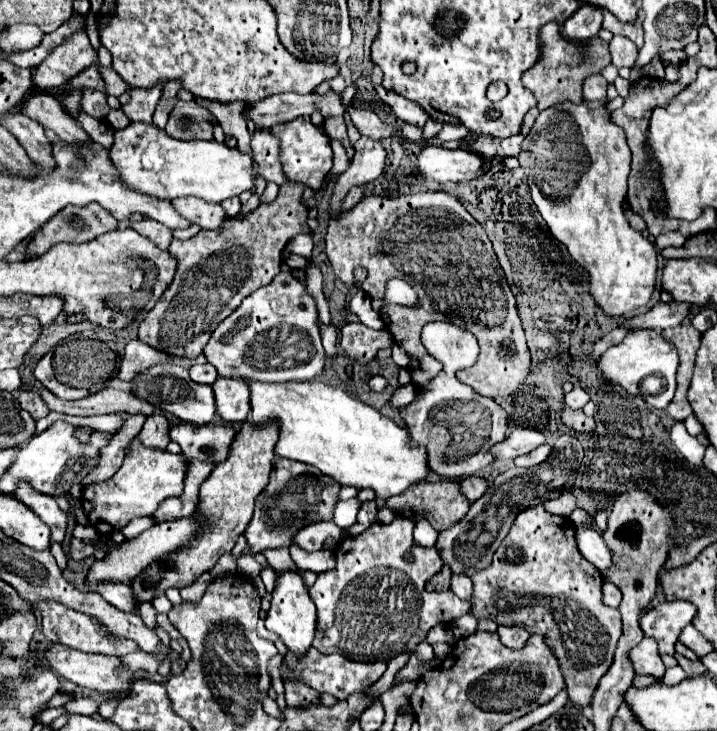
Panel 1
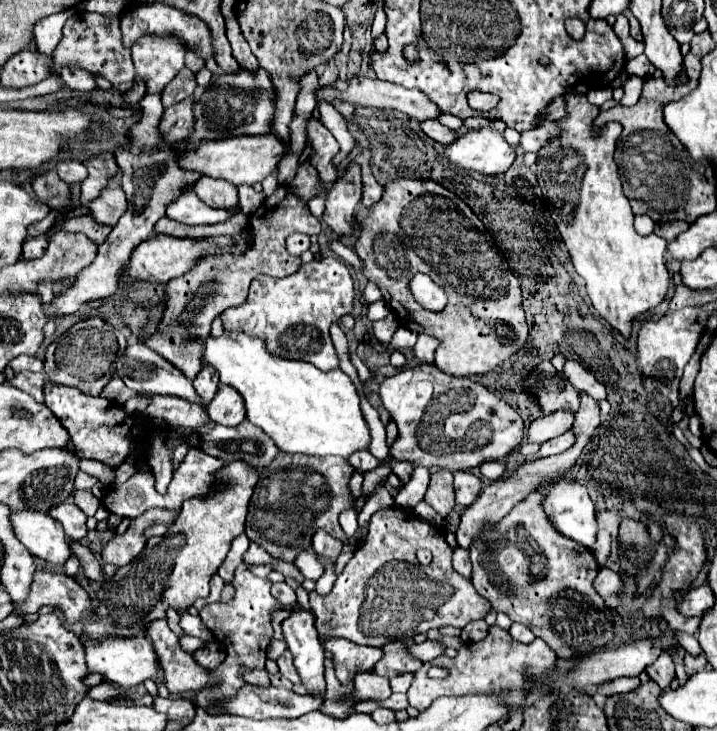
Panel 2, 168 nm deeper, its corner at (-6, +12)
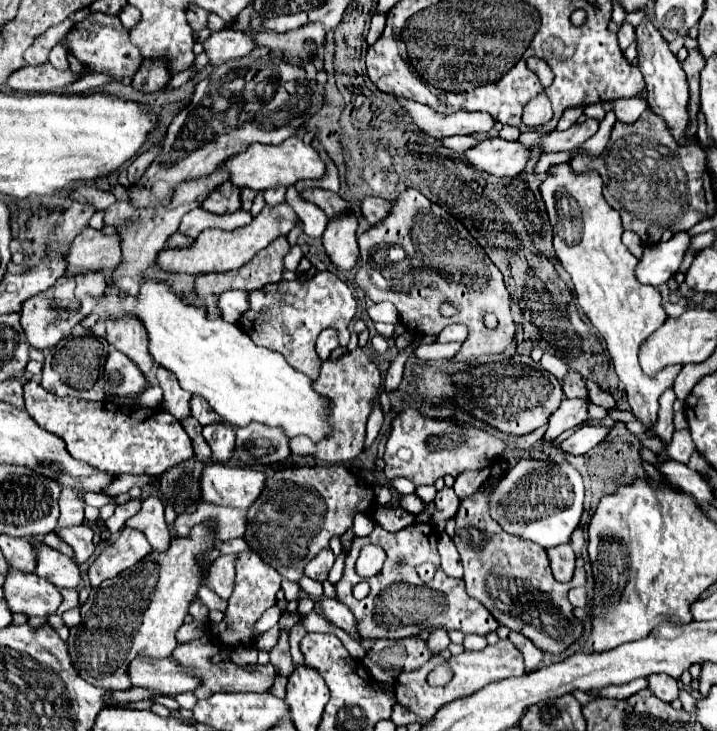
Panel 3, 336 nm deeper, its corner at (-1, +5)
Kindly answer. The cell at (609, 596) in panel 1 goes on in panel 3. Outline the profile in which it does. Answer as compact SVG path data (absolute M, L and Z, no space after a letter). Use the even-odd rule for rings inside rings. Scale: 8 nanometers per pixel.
M579 587L579 589L573 589L569 591L569 601L575 605L575 607L587 607L587 591L585 587Z

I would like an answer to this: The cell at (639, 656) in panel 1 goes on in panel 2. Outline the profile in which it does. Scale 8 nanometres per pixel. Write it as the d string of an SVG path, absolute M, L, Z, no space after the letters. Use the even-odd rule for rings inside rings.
M660 654L658 660L646 668L646 674L650 676L650 680L654 680L662 690L670 686L670 682L676 678L676 672L674 672L674 662L670 658L670 654Z

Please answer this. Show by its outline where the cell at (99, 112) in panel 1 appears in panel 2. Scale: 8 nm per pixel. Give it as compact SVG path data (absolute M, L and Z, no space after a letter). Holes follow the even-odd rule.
M60 68L60 78L64 84L72 90L82 90L82 92L92 92L96 88L94 76L90 72L82 72L82 68Z

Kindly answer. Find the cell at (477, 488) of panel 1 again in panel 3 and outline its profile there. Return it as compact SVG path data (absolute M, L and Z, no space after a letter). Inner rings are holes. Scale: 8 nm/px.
M445 485L441 491L437 491L435 503L437 503L437 511L433 513L431 523L433 523L439 531L445 531L447 521L449 521L449 519L453 519L453 517L455 517L455 513L459 511L461 499L455 495L453 487L447 487L447 485Z

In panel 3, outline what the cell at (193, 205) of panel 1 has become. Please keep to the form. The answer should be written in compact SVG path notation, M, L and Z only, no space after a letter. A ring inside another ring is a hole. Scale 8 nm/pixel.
M225 181L217 189L209 193L209 197L201 203L203 209L211 213L233 213L241 207L241 197L239 197L239 187Z

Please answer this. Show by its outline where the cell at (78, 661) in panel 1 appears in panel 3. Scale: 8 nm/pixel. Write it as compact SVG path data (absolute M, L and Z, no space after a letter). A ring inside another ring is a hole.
M135 657L127 669L133 687L153 689L161 695L177 695L193 691L199 685L199 679L193 673L183 671L173 663L173 659L153 659L153 657Z

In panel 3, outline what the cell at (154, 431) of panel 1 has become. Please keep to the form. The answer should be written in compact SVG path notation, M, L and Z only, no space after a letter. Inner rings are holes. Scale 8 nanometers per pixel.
M151 493L143 501L143 507L137 513L137 517L129 519L129 523L125 523L125 525L143 531L147 535L147 541L151 543L153 549L165 551L165 547L169 547L171 533L169 533L169 529L165 525L163 511L165 511L165 505L163 505L161 497L157 493Z

